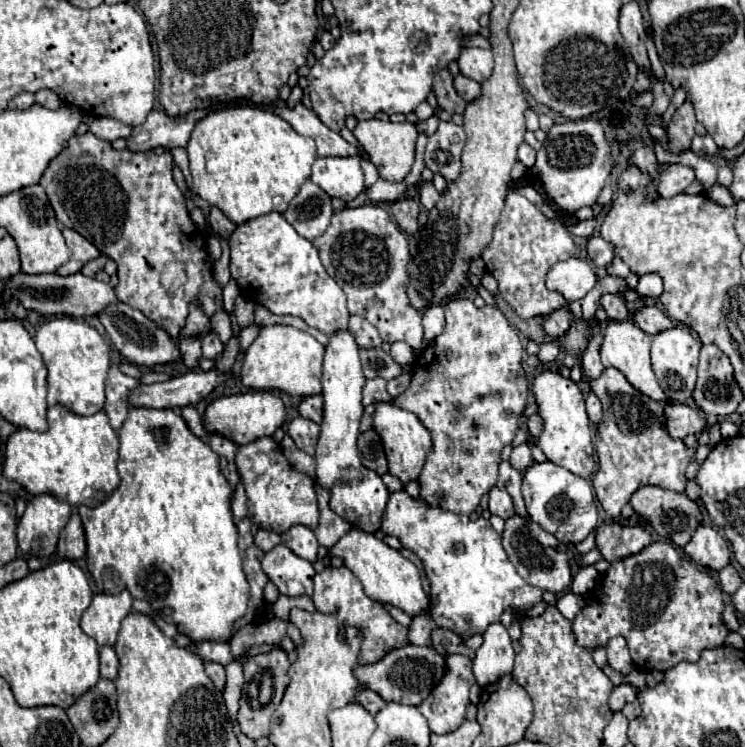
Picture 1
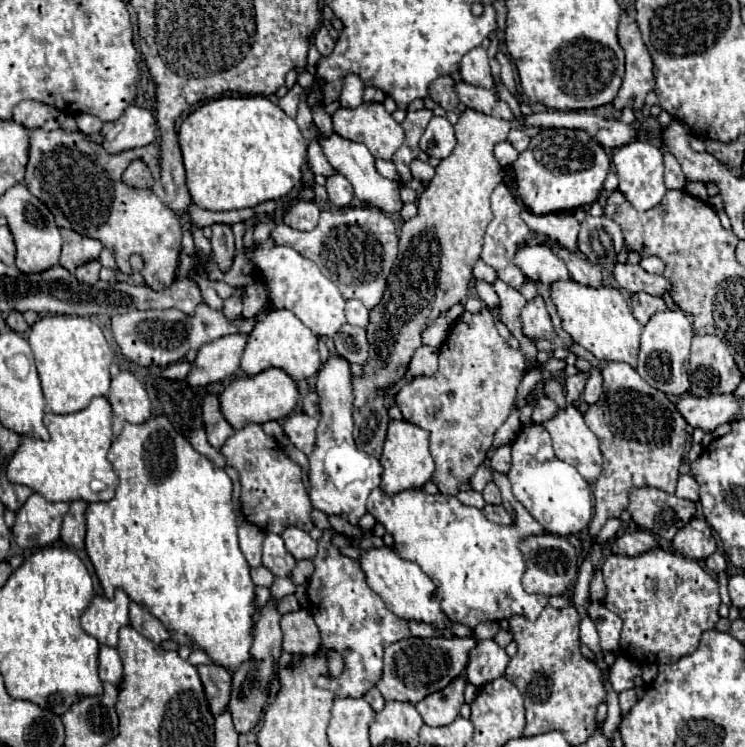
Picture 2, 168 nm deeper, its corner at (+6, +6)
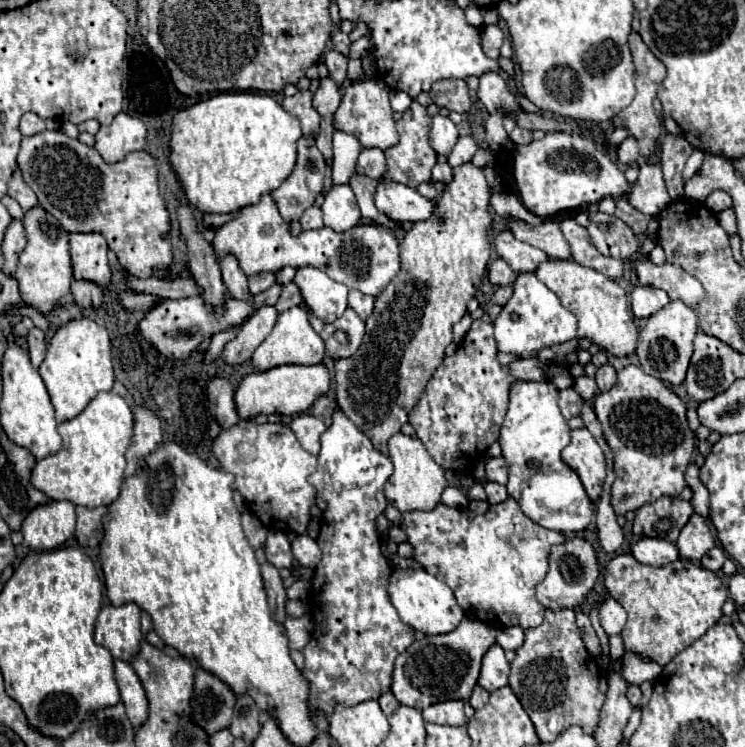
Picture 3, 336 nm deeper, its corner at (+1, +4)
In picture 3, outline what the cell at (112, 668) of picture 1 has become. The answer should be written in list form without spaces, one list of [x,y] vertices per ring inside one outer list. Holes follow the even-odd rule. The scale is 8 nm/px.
[[[116,659],[114,667],[116,667],[116,683],[120,687],[120,697],[126,707],[126,715],[128,715],[130,723],[134,723],[134,727],[138,729],[148,719],[146,691],[130,663]]]

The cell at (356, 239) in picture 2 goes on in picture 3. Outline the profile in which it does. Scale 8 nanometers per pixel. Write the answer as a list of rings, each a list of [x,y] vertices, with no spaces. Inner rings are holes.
[[[270,193],[262,195],[262,199],[254,205],[240,207],[236,219],[220,225],[214,231],[212,247],[218,261],[226,255],[234,255],[246,275],[280,271],[286,265],[296,269],[310,265],[328,273],[334,281],[374,297],[380,295],[400,271],[400,249],[392,229],[382,225],[356,225],[350,231],[336,233],[330,227],[322,227],[318,231],[302,231],[294,237],[280,217],[276,201]]]

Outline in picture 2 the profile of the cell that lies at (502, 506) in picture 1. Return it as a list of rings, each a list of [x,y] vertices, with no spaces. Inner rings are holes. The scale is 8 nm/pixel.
[[[493,481],[485,485],[485,489],[483,489],[483,499],[485,499],[485,503],[489,503],[489,505],[501,505],[501,493],[499,493],[499,489],[497,489],[497,485],[495,485]]]

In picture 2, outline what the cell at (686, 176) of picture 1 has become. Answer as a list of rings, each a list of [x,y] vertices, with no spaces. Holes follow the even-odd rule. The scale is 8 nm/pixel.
[[[687,181],[685,185],[685,191],[701,201],[707,201],[707,189],[705,189],[705,183],[703,181]]]

